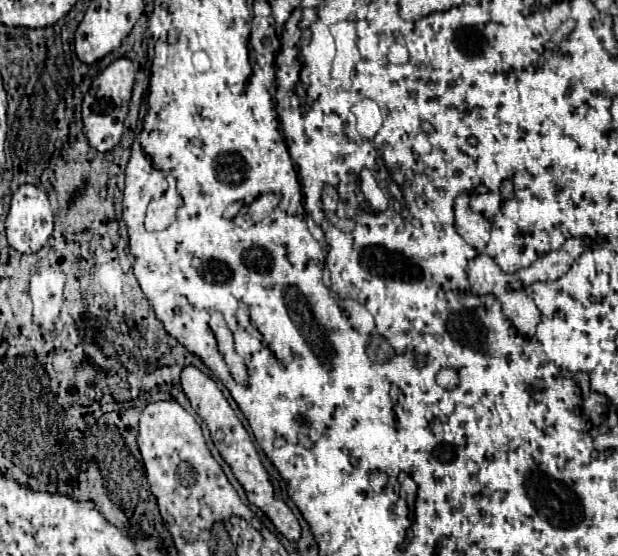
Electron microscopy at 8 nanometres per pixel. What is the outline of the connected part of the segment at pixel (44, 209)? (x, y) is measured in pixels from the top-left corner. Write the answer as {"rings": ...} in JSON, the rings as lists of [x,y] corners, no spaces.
{"rings":[[[24,184],[20,186],[10,204],[6,218],[6,236],[12,248],[22,254],[38,252],[52,234],[52,208],[44,190]]]}

